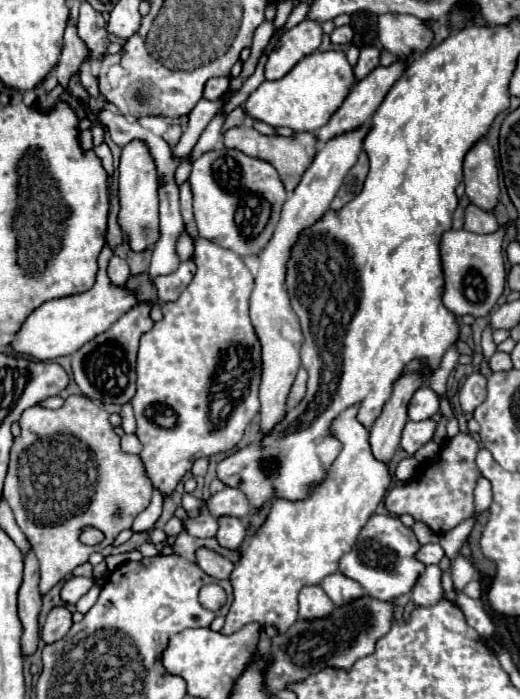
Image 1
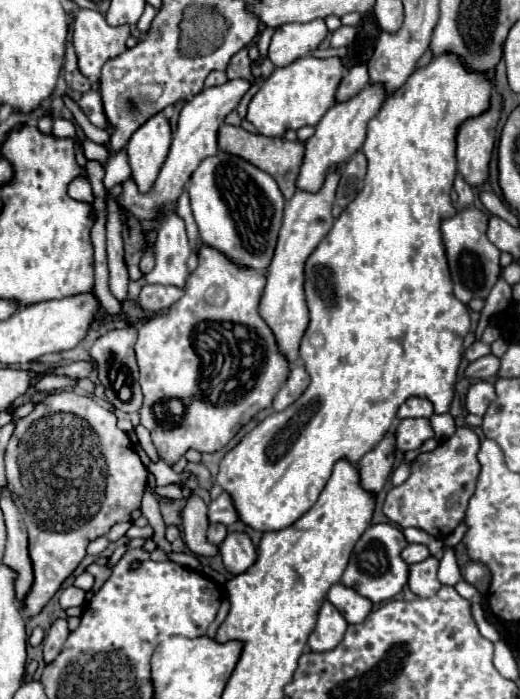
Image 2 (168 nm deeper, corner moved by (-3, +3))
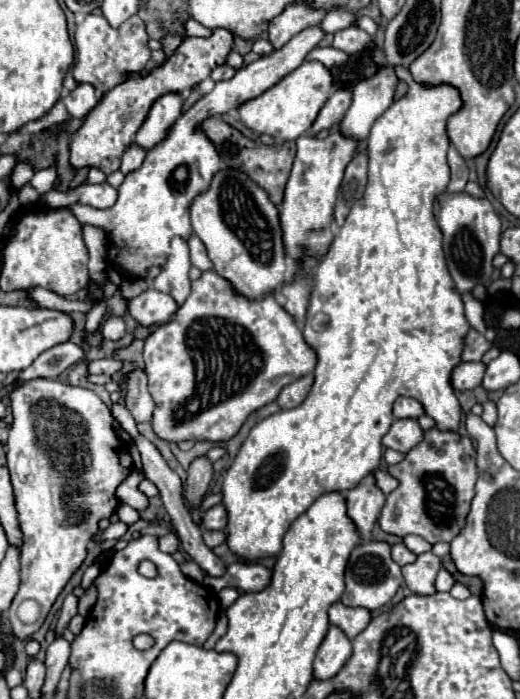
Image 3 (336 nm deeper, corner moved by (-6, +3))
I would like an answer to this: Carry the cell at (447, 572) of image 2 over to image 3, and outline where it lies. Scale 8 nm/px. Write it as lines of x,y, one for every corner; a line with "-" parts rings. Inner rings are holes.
440,571
438,577
436,577
436,591
450,591
450,587
454,585
454,579
448,571

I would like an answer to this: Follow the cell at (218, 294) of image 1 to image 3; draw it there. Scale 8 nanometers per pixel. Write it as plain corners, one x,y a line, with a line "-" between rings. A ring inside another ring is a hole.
204,271
200,279
192,281
192,293
176,311
174,321
160,325
144,341
144,361
148,389
156,403
152,427
158,437
172,443
186,439
228,441
240,431
250,413
272,403
292,381
312,373
316,367
316,353
304,341
294,317
276,303
274,295
262,301
248,301
216,271

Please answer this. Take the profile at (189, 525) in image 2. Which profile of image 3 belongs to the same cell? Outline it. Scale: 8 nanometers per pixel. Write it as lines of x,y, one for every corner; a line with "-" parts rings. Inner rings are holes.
200,455
196,457
190,467
188,467
188,481
186,481
186,499
194,505
194,511
192,511
192,517
196,523
200,523
200,517
202,513
198,511
198,505
212,481
212,475
214,475
214,469
212,469
212,461
206,457
206,455

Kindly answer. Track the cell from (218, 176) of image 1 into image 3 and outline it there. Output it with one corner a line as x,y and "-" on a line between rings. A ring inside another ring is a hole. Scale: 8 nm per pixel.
224,169
192,203
192,227
206,245
214,271
246,299
264,299
286,283
286,253
278,209
244,171

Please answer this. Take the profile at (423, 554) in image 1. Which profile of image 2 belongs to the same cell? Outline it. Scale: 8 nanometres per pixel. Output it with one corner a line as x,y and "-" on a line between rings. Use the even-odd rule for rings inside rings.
407,545
403,551
401,551
401,557
409,563
409,565
413,565
413,563
419,563
419,561
423,561
423,559
427,559
431,553
429,553
429,549
425,547
425,545

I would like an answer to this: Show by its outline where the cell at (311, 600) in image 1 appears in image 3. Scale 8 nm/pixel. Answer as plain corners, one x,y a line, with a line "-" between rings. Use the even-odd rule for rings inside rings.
330,627
318,653
314,659
314,679
330,679
334,677
350,659
352,643
338,631
338,627

